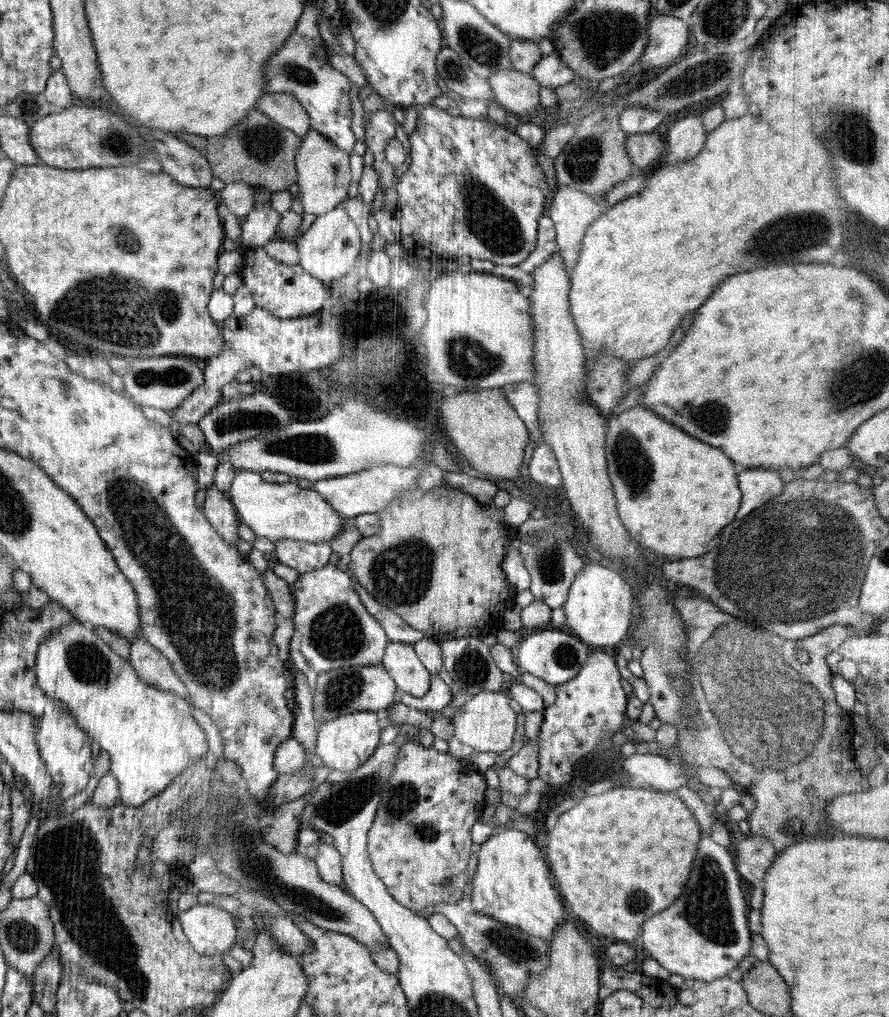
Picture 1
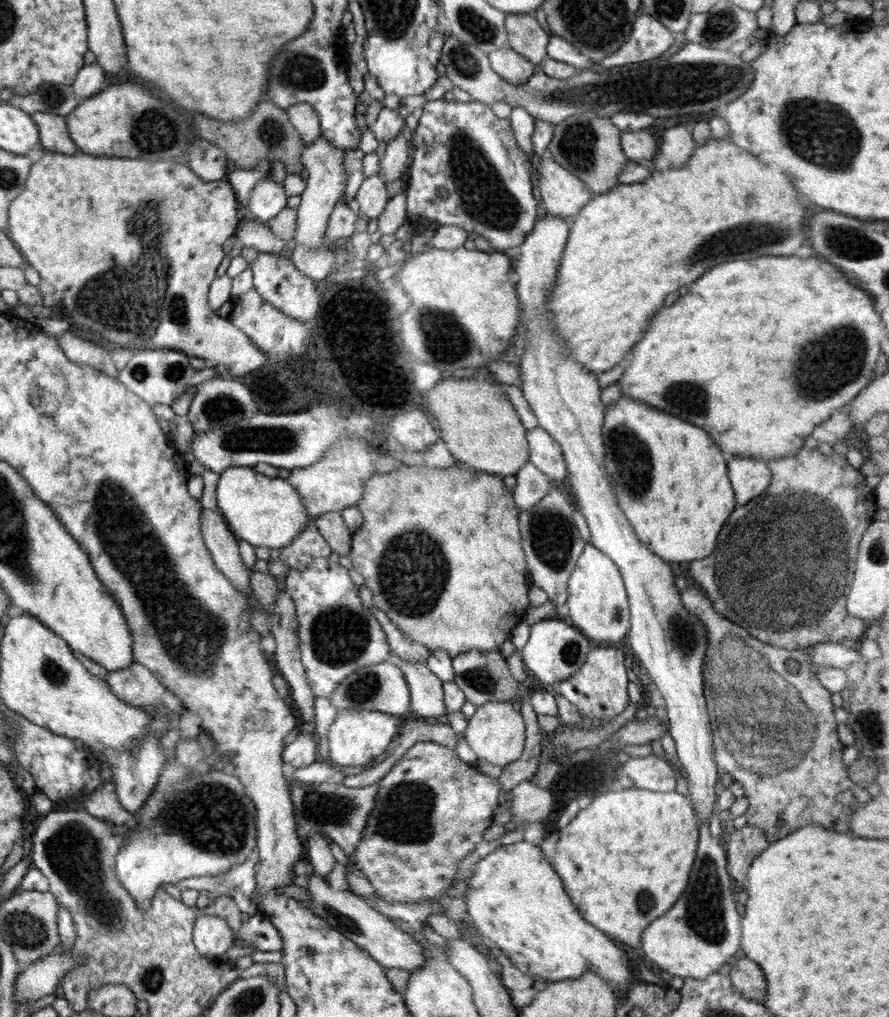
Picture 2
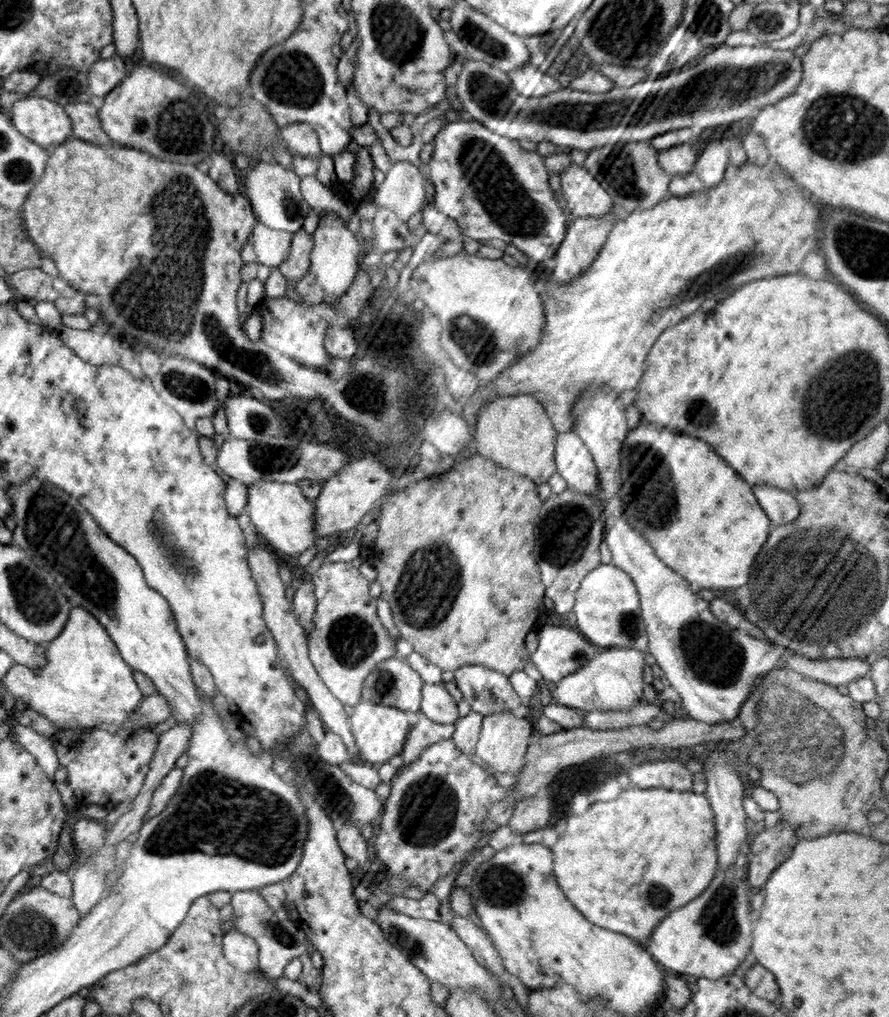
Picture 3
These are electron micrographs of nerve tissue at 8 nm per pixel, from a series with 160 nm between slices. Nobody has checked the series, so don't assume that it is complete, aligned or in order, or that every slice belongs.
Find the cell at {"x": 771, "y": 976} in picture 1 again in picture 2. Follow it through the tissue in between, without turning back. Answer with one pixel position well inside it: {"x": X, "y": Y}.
{"x": 745, "y": 976}

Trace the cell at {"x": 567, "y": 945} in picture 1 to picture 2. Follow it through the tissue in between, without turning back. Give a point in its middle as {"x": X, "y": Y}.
{"x": 577, "y": 1016}

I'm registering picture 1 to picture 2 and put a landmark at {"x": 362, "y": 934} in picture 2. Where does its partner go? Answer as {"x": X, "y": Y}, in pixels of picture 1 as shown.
{"x": 364, "y": 929}

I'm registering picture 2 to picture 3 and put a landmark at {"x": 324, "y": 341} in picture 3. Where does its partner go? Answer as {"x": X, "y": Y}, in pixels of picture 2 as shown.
{"x": 284, "y": 316}

